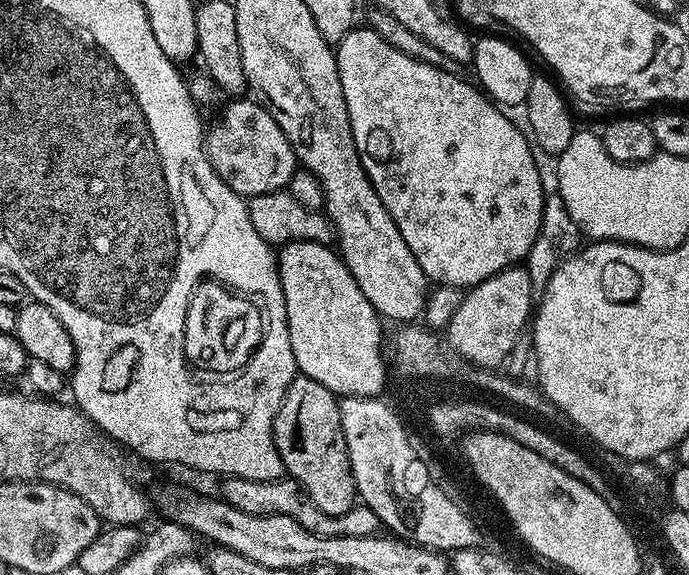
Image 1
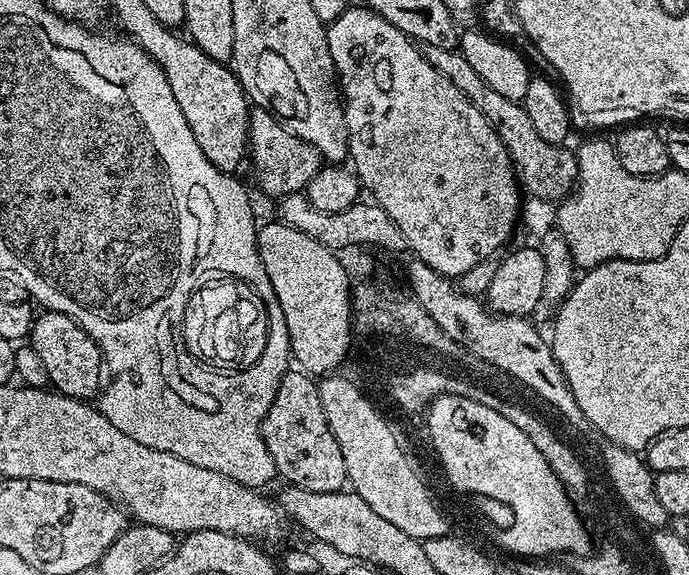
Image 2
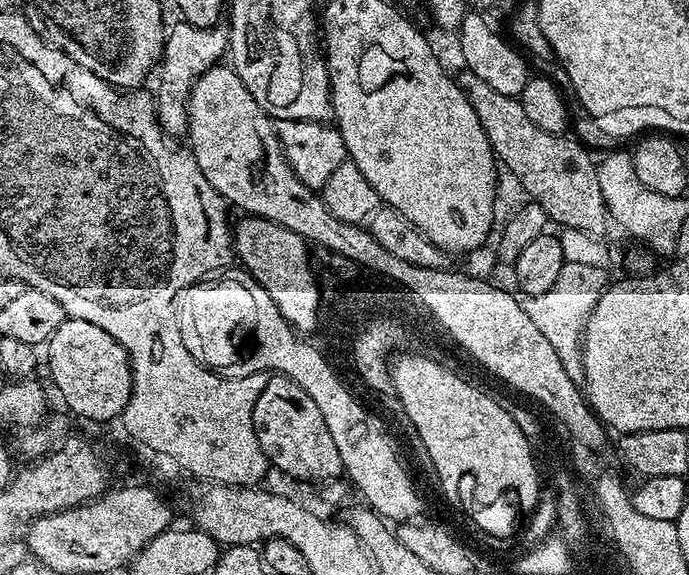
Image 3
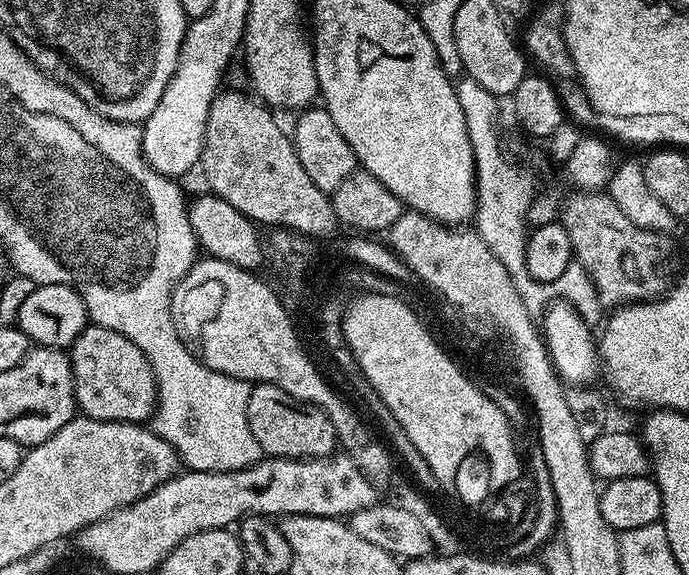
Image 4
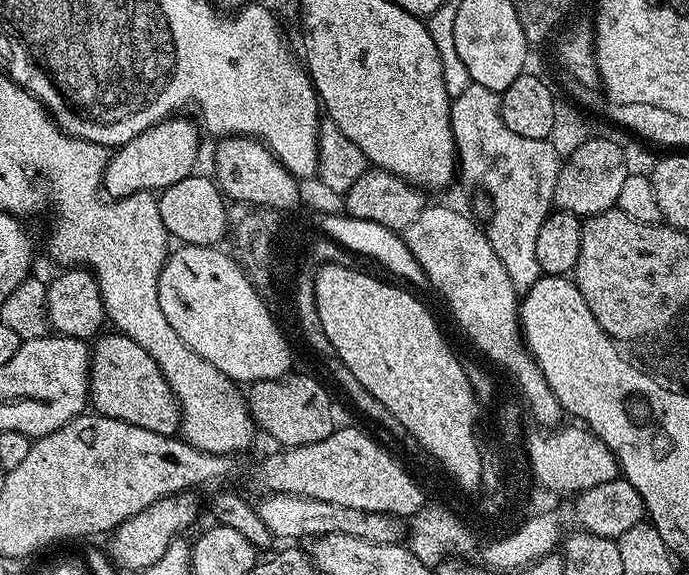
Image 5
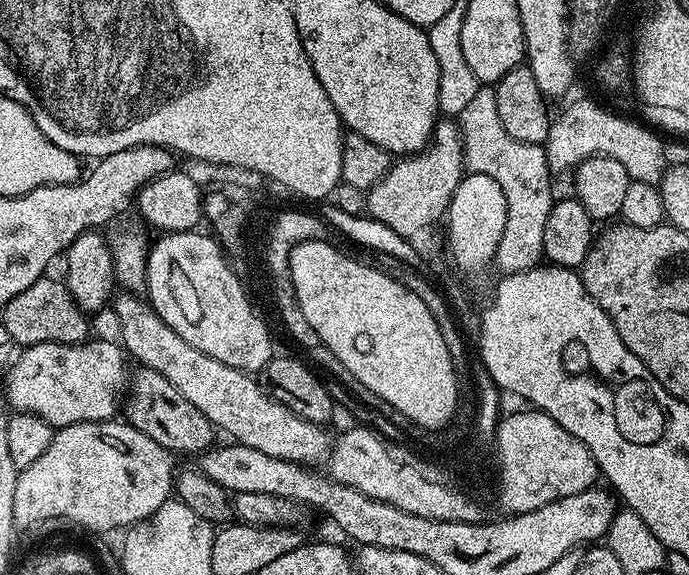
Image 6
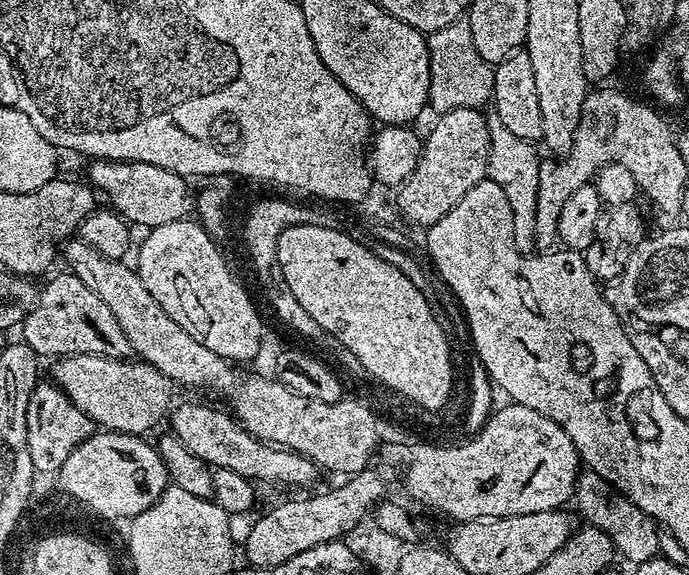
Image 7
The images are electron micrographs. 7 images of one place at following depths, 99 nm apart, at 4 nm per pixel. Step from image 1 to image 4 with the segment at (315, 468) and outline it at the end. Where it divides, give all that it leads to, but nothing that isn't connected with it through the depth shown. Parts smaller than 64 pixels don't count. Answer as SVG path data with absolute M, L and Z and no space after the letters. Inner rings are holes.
M257 383L250 394L248 423L254 442L264 456L287 460L323 460L337 451L336 431L330 418L318 406L302 402L276 384Z

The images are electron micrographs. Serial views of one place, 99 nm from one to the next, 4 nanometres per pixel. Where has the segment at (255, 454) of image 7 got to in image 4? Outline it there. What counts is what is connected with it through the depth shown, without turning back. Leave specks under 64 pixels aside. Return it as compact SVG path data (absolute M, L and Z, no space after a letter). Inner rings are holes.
M89 323L70 349L76 407L95 420L127 424L147 421L156 410L156 379L150 362L130 338L101 324Z

